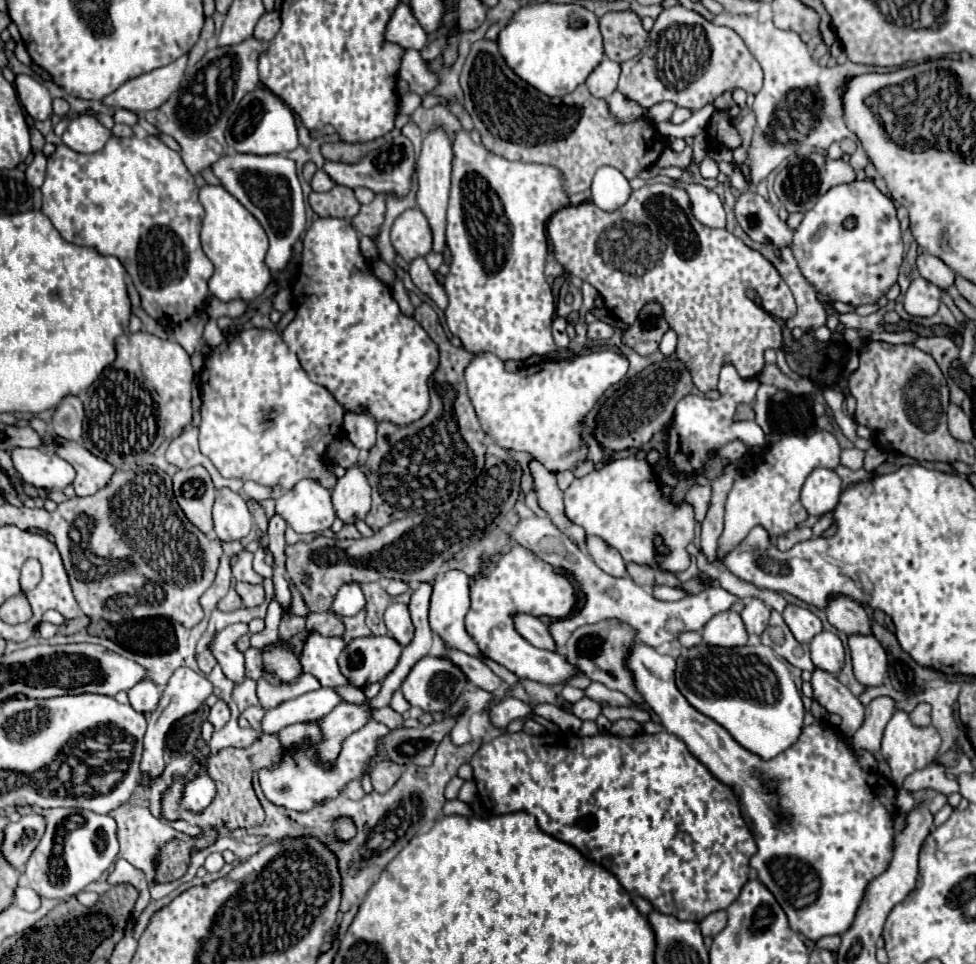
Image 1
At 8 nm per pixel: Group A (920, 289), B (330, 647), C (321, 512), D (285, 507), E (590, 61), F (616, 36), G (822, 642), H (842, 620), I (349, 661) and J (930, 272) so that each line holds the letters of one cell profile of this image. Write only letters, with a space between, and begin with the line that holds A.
A
B
C D
E
F
G
H
I
J

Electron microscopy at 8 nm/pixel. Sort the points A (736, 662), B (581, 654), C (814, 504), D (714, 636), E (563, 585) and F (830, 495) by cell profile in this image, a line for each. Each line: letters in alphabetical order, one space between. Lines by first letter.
A
B
C F
D
E

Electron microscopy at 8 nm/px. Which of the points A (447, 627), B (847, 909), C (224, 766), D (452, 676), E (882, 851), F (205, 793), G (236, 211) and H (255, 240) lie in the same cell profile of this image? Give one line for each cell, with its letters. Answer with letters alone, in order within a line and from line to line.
A
B E
C
D
F
G H

